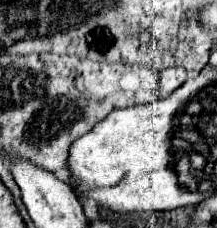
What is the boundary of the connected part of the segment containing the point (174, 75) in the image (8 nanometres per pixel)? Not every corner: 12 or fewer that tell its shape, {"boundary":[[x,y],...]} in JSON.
{"boundary":[[181,66],[161,72],[161,96],[167,98],[187,80]]}

